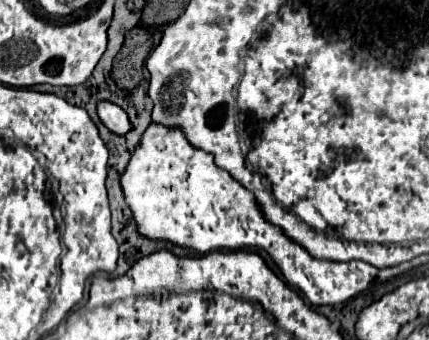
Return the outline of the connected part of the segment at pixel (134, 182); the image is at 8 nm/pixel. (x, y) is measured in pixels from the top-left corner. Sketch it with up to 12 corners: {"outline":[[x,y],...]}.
{"outline":[[151,122],[121,174],[143,238],[265,250],[315,306],[405,273],[313,258],[183,130]]}

